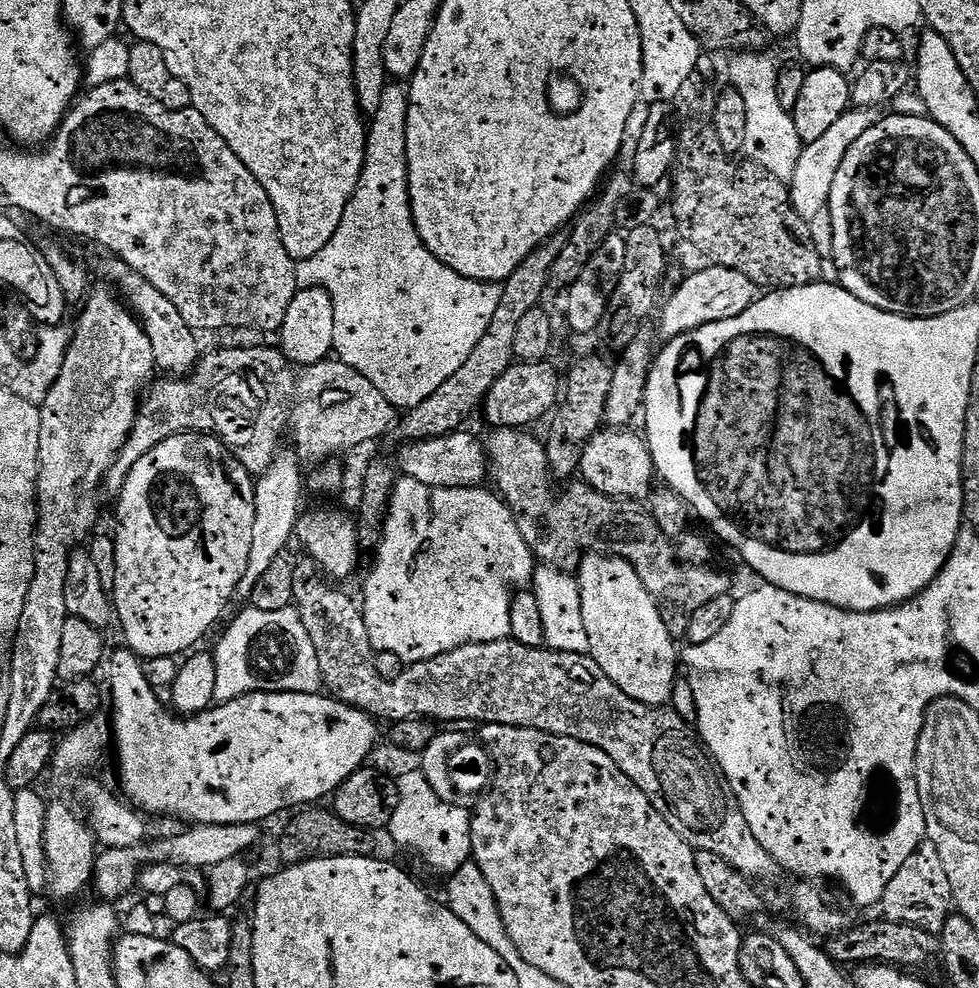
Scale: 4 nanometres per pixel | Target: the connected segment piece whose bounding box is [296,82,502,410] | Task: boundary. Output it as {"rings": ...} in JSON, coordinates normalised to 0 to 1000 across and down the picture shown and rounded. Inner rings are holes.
{"rings":[[[398,83],[392,88],[390,103],[386,103],[386,111],[379,114],[370,180],[367,188],[364,189],[363,196],[353,209],[353,217],[349,217],[349,225],[345,225],[345,233],[341,233],[341,241],[337,241],[337,245],[333,245],[333,249],[329,249],[329,253],[325,253],[325,257],[321,257],[321,261],[305,264],[302,269],[303,288],[313,291],[332,291],[341,302],[342,359],[353,370],[366,374],[366,379],[378,383],[378,387],[382,387],[382,391],[386,391],[386,395],[390,395],[390,399],[394,399],[400,412],[406,415],[416,415],[427,411],[427,407],[435,407],[435,403],[439,403],[439,399],[443,399],[443,395],[447,395],[447,391],[451,391],[451,387],[456,387],[456,383],[464,383],[464,379],[468,379],[468,374],[472,374],[476,362],[480,362],[480,358],[484,358],[484,350],[488,350],[488,346],[492,346],[492,338],[496,338],[496,330],[501,330],[501,322],[505,322],[505,314],[509,314],[509,306],[513,306],[511,287],[494,287],[489,281],[484,283],[476,281],[472,277],[460,273],[460,269],[447,265],[447,261],[443,261],[443,257],[439,257],[439,253],[435,253],[435,249],[423,229],[419,196],[417,195],[419,168],[415,164],[416,119],[416,88],[409,83]]]}

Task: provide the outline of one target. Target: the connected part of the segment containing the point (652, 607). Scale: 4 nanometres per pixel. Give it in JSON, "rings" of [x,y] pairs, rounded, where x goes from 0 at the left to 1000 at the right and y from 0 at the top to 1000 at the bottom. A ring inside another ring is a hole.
{"rings":[[[605,557],[592,568],[590,586],[594,624],[607,670],[619,678],[619,686],[623,686],[635,702],[644,702],[644,706],[666,717],[681,714],[693,685],[692,649],[680,634],[669,604],[648,573],[633,563]]]}

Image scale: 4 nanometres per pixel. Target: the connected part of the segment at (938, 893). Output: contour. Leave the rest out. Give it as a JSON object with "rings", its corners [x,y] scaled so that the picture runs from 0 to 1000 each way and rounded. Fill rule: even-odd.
{"rings":[[[945,852],[925,868],[921,881],[909,889],[909,897],[905,897],[905,905],[899,911],[898,918],[903,919],[902,930],[912,931],[918,935],[938,937],[947,943],[959,944],[964,939],[969,927],[974,923],[972,898],[966,885],[966,877],[962,877],[962,864],[950,852]]]}

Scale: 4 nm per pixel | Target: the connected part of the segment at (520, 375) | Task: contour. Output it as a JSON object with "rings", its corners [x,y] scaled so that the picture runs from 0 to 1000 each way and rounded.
{"rings":[[[524,366],[517,374],[517,379],[513,379],[509,387],[505,387],[501,399],[492,410],[492,418],[494,417],[503,433],[535,435],[543,431],[539,429],[550,428],[556,420],[559,422],[569,412],[574,401],[574,381],[573,379],[571,381],[562,369],[560,366],[545,368]]]}

